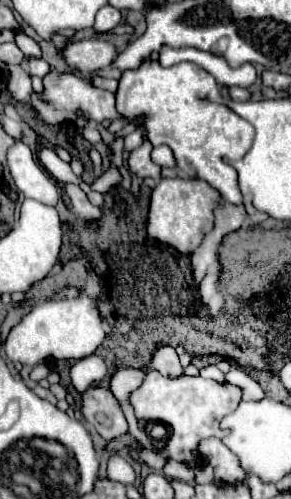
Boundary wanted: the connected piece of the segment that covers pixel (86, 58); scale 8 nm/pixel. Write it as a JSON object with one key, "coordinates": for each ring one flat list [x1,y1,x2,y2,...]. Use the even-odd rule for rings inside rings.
{"coordinates":[[85,38,69,42,59,50,59,54,67,66,71,66,81,74,87,74,107,68,113,62,113,56,117,56,117,50,109,42]]}

